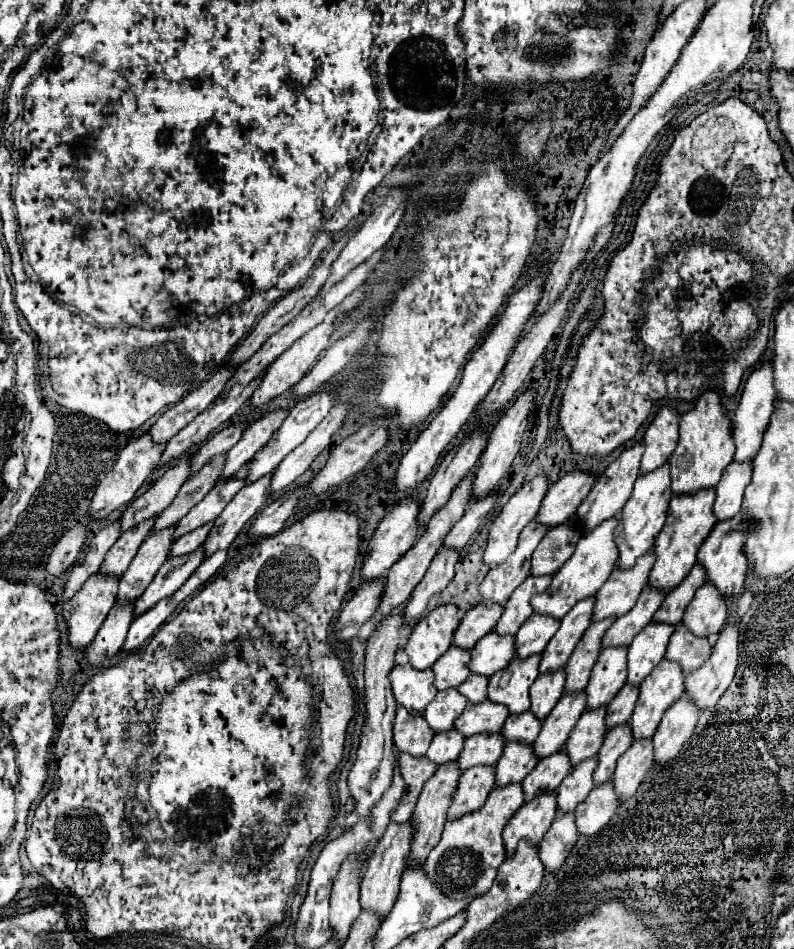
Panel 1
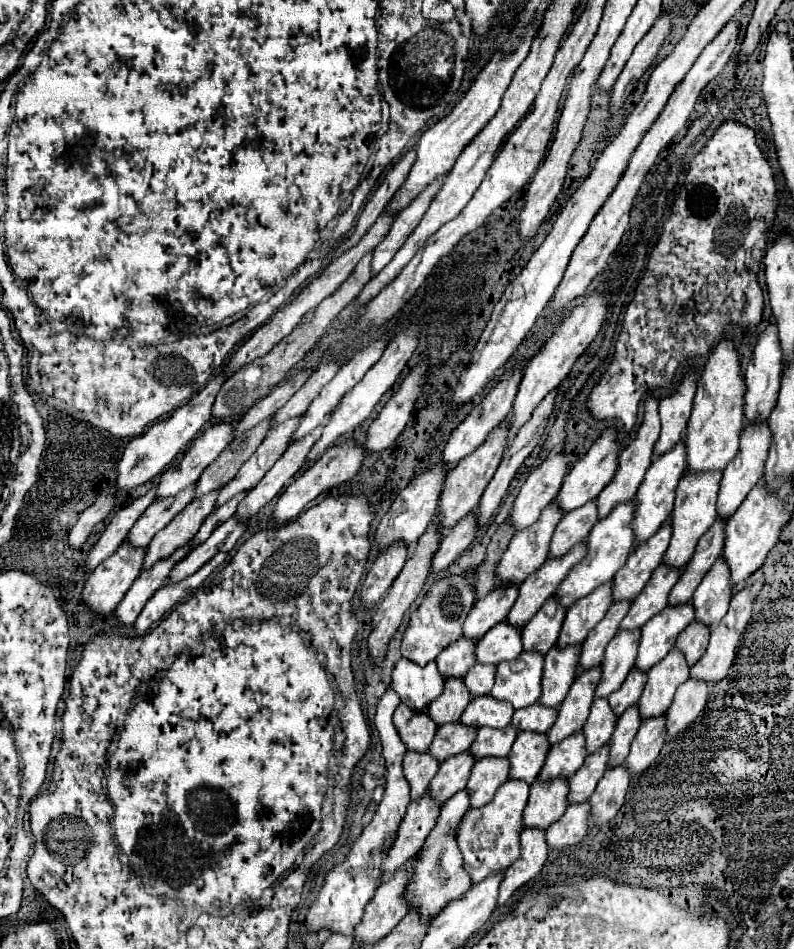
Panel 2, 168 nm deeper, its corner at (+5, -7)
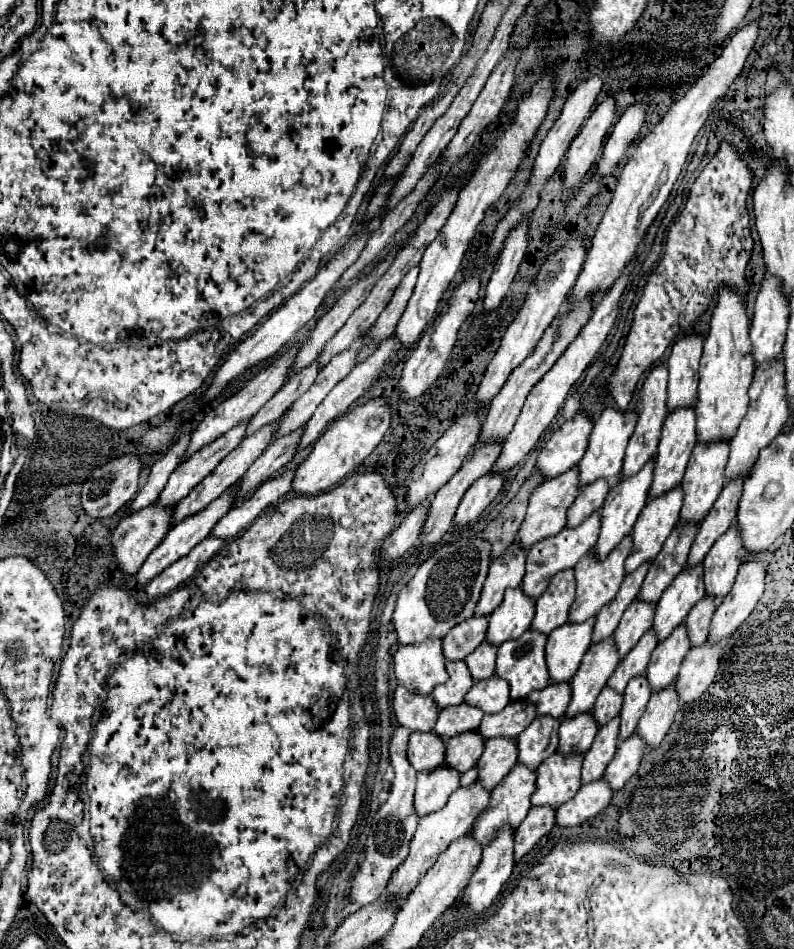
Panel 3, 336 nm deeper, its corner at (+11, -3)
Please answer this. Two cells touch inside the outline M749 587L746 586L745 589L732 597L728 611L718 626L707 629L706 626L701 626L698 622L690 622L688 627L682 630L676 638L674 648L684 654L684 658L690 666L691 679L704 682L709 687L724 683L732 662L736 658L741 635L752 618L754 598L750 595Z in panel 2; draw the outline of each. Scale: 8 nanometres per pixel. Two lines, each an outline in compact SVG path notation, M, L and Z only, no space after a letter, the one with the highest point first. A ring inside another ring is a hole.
M746 586L745 589L732 597L728 611L723 617L722 622L718 623L718 626L713 626L713 628L710 629L709 644L704 655L702 655L702 658L698 662L690 666L689 674L691 679L704 682L709 687L724 683L732 662L734 662L736 658L741 635L746 629L746 626L748 626L749 620L752 618L754 598L750 595L749 587L750 586Z
M690 622L686 629L676 638L674 648L684 654L689 666L698 662L704 655L709 644L710 629L698 622Z

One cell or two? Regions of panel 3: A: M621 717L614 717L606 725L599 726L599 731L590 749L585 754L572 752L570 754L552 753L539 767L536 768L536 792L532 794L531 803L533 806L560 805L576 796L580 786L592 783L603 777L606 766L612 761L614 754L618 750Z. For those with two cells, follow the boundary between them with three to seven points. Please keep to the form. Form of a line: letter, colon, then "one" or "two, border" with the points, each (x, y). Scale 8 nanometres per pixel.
A: two, border (584, 754), (580, 773), (582, 783)

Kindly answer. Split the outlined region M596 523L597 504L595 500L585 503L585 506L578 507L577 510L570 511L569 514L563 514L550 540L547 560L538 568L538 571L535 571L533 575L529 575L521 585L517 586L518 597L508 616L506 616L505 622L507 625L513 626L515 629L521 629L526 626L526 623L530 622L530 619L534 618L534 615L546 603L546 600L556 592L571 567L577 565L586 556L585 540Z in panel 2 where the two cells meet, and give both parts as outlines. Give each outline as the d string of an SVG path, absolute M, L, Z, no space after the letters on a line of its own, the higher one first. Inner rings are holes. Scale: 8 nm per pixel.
M595 500L585 503L577 510L563 514L555 527L550 540L547 558L562 558L569 554L578 543L585 542L594 524L597 523L597 504Z
M586 542L578 543L562 558L547 558L545 563L517 586L518 597L510 609L505 622L515 629L521 629L534 618L536 612L551 598L571 567L586 556Z

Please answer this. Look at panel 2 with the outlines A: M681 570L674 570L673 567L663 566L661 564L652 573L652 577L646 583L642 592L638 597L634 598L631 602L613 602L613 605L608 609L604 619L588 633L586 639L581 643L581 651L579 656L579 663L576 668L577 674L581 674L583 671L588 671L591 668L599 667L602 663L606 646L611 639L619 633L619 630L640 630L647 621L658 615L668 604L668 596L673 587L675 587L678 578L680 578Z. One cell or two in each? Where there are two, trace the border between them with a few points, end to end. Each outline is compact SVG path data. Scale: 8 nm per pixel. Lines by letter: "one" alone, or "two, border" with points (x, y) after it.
A: two, border (631, 602), (626, 614), (618, 623), (619, 629)

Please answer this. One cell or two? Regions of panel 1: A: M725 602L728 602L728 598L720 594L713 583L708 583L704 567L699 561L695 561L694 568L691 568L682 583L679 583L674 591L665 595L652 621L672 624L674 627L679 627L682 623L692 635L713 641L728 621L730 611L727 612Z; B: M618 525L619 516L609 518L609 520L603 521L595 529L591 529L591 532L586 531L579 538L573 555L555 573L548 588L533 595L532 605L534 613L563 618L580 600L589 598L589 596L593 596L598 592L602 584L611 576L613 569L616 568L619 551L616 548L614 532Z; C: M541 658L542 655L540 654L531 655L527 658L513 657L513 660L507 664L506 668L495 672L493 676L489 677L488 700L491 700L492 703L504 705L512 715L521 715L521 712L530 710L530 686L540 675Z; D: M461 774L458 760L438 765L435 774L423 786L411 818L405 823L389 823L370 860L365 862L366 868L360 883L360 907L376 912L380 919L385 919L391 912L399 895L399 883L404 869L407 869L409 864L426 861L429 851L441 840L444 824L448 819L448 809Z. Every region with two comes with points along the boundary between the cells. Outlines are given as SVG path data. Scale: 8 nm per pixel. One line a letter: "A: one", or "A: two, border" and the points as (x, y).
A: two, border (706, 581), (694, 592), (693, 597), (683, 612), (682, 622)
B: one
C: one
D: two, border (411, 819), (415, 831), (411, 840), (410, 852), (407, 855), (409, 863)

